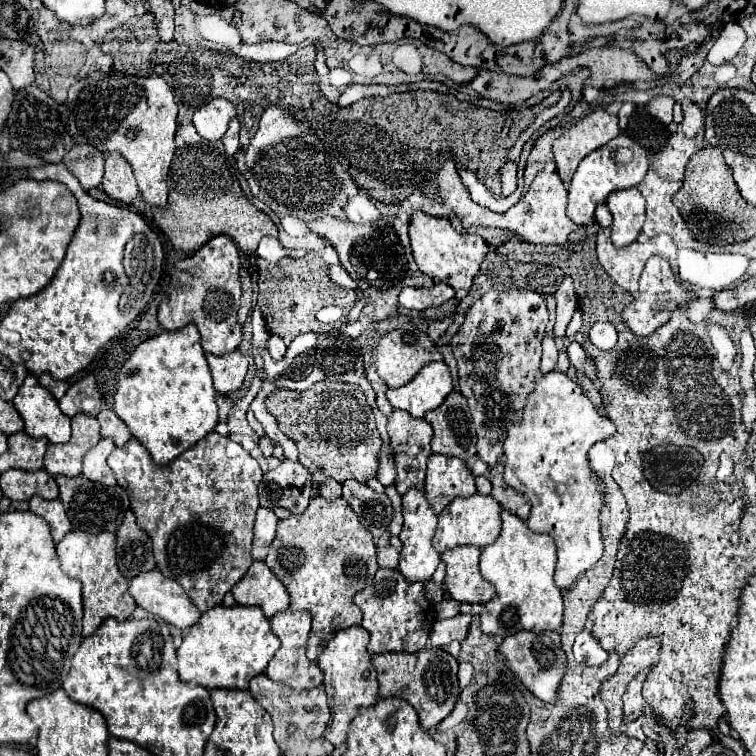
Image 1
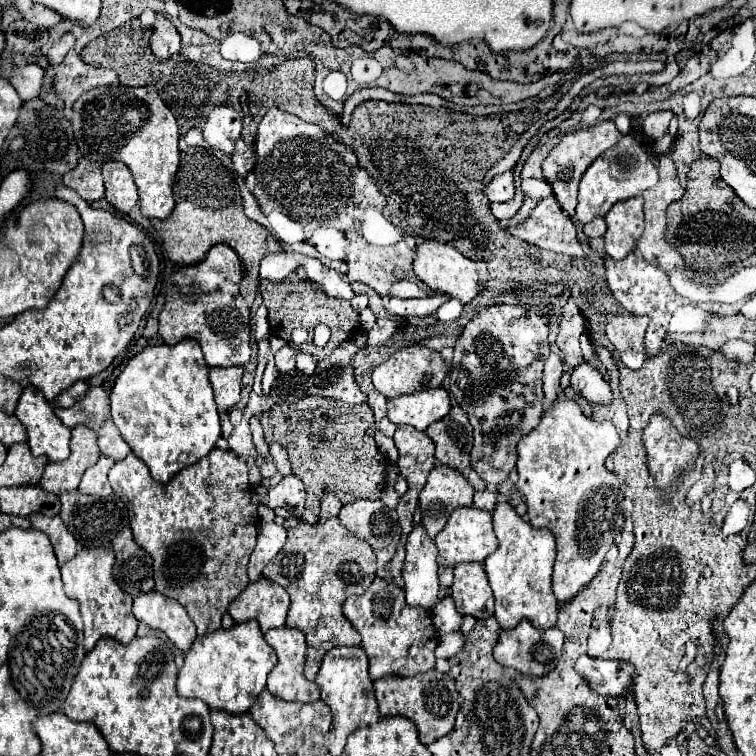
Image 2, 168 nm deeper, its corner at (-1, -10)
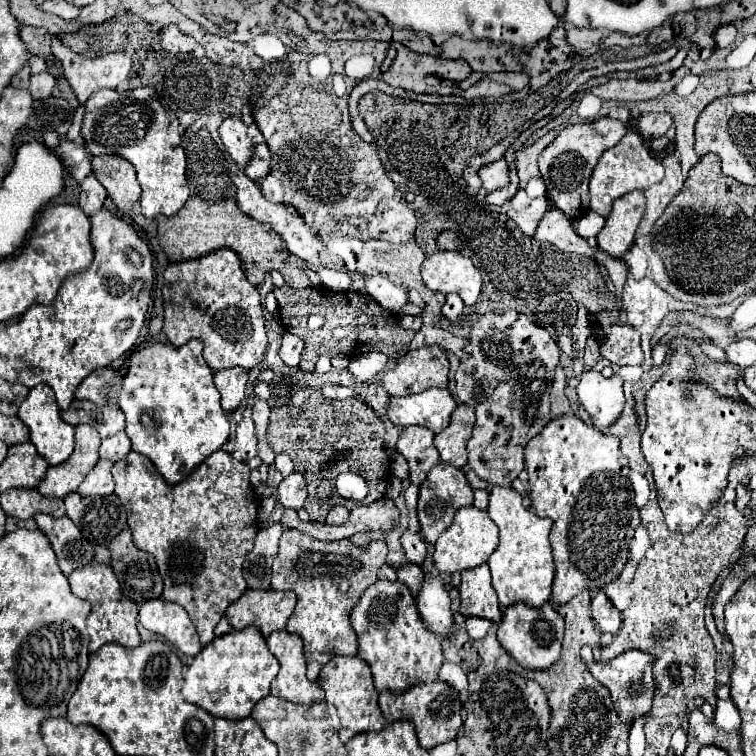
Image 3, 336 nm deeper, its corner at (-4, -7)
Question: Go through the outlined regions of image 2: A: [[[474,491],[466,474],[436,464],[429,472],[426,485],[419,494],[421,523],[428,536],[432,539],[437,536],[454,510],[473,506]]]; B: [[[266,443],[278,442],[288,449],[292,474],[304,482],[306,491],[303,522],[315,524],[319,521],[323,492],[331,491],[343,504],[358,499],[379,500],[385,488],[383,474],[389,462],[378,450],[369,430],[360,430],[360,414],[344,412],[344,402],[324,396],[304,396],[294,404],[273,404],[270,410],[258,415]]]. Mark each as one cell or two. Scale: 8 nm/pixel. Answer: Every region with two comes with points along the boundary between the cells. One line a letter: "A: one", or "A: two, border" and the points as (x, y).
A: one
B: one

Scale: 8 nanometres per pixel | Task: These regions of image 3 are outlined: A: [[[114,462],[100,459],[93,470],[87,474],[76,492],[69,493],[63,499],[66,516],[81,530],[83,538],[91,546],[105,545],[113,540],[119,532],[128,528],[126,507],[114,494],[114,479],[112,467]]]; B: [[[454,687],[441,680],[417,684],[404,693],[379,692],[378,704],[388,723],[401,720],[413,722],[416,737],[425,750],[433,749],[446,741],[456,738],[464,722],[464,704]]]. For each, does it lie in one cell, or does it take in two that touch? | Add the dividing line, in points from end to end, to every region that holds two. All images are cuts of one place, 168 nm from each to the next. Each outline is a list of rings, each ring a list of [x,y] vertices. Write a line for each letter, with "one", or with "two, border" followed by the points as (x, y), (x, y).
A: two, border (75, 492), (89, 496), (113, 494)
B: one

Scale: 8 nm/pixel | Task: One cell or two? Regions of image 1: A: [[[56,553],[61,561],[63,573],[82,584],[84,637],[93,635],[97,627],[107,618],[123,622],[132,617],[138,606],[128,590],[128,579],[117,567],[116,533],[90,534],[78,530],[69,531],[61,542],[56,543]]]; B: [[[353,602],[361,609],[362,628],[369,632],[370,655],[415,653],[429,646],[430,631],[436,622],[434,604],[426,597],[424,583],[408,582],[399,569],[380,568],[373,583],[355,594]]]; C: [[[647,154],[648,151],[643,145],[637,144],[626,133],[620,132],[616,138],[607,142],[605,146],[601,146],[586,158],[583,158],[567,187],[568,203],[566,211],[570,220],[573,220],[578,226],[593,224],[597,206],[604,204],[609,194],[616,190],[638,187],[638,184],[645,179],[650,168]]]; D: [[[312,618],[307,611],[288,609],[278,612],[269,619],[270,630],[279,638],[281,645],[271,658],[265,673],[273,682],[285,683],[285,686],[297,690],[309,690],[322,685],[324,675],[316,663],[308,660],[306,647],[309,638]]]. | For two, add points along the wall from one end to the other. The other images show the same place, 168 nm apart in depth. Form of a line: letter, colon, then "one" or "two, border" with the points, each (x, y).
A: one
B: one
C: one
D: one

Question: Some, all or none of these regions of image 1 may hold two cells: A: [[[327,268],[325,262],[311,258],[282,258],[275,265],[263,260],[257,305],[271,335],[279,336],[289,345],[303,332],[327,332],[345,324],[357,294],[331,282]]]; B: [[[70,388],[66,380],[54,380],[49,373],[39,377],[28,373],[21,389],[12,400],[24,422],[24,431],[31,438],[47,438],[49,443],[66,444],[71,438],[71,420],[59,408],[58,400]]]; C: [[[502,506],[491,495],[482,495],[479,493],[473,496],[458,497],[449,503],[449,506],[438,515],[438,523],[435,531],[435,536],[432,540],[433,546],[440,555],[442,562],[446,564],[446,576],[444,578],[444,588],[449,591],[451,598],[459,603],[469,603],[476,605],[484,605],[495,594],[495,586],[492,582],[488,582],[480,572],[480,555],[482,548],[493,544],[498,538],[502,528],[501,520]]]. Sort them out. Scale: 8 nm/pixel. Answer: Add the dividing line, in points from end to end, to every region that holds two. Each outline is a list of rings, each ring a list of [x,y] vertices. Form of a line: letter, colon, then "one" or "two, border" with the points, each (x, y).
A: one
B: two, border (38, 377), (38, 381), (57, 400)
C: two, border (481, 549), (473, 545), (464, 544), (447, 549), (439, 554)

